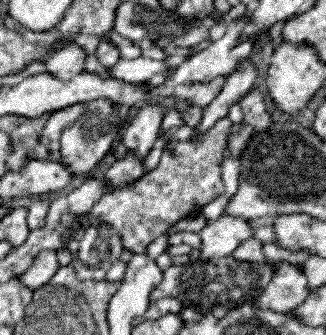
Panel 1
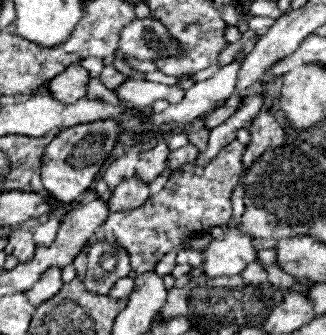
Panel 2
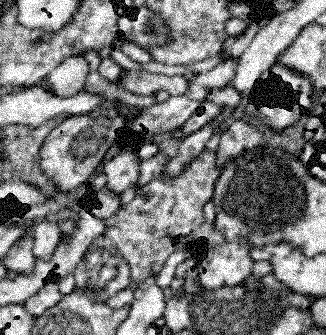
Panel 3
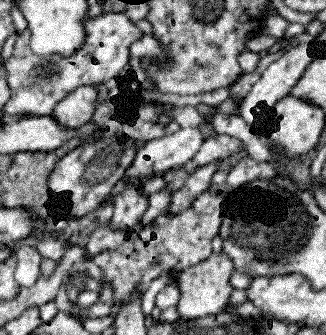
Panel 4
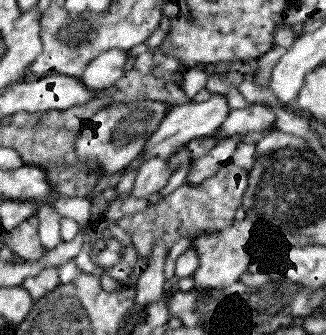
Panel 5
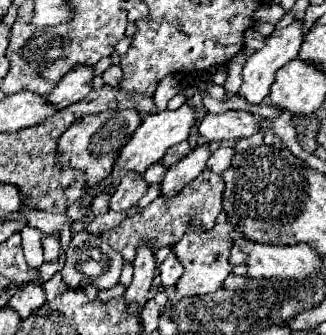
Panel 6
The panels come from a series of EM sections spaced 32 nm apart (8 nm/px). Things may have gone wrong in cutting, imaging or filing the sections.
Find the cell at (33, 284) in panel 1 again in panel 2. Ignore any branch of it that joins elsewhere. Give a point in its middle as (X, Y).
(49, 285)

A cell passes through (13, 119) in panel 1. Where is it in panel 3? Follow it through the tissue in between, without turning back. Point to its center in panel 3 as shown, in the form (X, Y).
(19, 146)

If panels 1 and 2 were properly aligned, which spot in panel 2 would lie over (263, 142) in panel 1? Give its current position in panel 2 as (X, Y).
(273, 164)

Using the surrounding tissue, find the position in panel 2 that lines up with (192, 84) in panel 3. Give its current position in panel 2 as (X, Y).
(191, 94)

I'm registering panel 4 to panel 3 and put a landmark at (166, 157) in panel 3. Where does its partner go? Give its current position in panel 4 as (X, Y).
(176, 187)

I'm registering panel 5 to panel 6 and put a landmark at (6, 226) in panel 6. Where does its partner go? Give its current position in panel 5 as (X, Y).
(25, 207)

